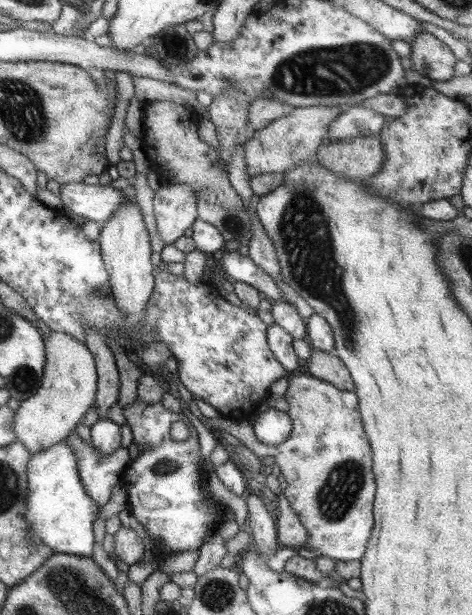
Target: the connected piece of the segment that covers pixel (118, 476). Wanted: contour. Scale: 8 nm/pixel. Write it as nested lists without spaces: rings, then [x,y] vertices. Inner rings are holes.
[[[77,433],[67,438],[78,456],[78,465],[83,486],[99,507],[111,498],[114,485],[121,483],[127,463],[132,459],[127,449],[120,447],[113,453],[102,455],[94,446],[86,443]]]

